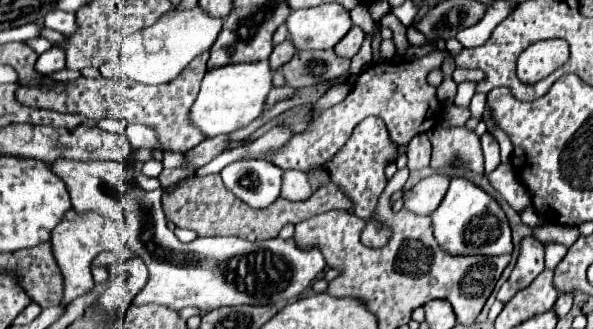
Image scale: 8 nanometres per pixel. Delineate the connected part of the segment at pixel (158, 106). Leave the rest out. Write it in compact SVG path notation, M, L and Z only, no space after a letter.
M208 52L196 56L188 68L184 68L172 82L164 86L148 86L130 78L80 76L74 82L58 84L56 90L36 90L36 88L20 86L16 96L26 106L40 106L40 108L50 108L50 110L60 110L60 112L76 112L88 120L114 118L114 120L126 120L128 124L144 124L156 130L156 136L162 148L174 150L174 152L186 152L194 148L200 140L204 140L204 136L198 130L192 130L192 126L188 126L188 110L206 74L206 60L208 60Z

